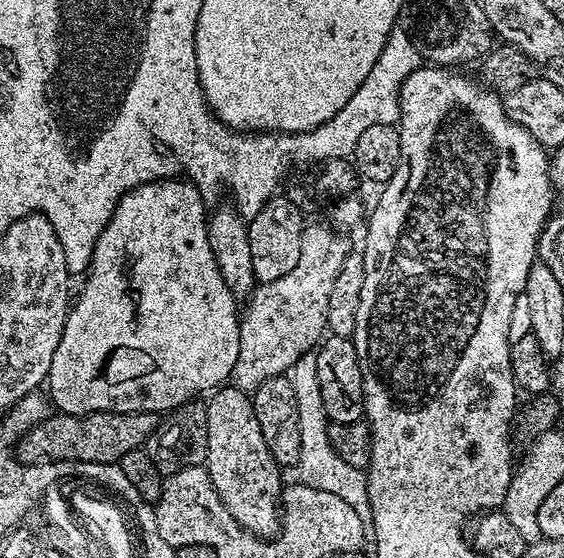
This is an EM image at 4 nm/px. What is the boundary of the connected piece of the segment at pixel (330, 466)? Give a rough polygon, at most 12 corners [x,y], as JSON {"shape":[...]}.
{"shape":[[316,355],[290,367],[301,483],[344,498],[373,529],[366,472],[332,442]]}

